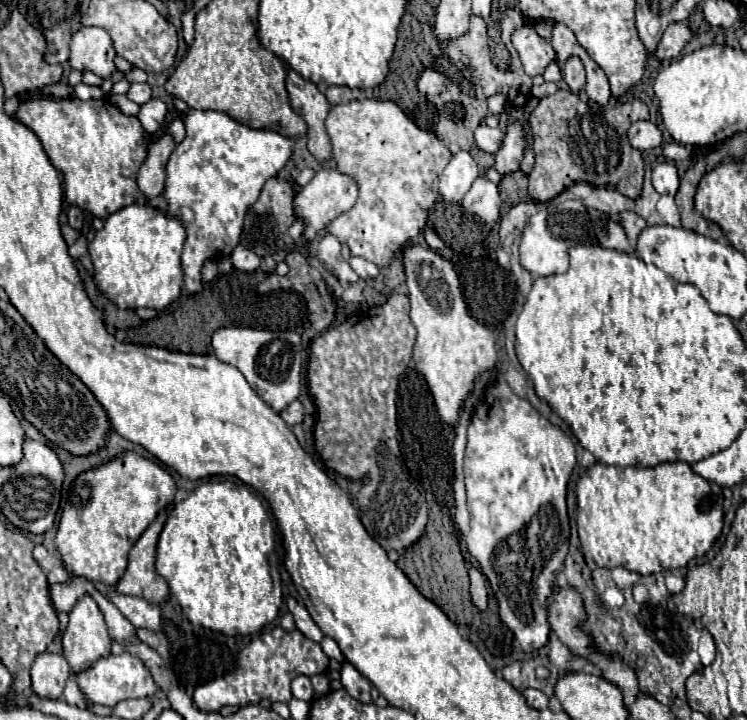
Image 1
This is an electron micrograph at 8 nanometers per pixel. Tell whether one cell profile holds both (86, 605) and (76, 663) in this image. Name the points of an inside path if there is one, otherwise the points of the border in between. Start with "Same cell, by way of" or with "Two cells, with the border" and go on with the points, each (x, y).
Same cell, by way of (84, 652)

